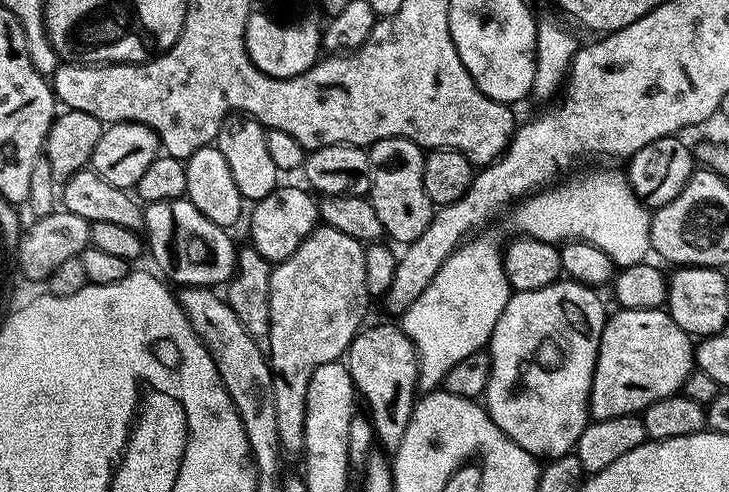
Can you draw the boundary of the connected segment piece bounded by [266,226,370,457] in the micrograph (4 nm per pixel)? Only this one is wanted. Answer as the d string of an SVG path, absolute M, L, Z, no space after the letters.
M317 226L312 233L290 254L290 258L279 261L273 267L270 278L270 338L266 355L272 368L274 411L278 417L278 438L281 449L289 457L299 457L304 450L306 438L306 390L310 378L318 366L340 360L352 345L352 339L361 331L368 312L370 297L366 290L365 245L327 226Z

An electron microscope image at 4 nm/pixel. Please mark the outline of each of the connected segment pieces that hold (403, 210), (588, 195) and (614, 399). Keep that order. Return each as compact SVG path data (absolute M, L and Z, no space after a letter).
M382 138L371 144L367 154L372 175L370 199L378 222L382 222L389 241L397 240L392 242L400 246L413 244L422 238L422 230L430 226L434 215L434 206L424 189L425 149L406 138Z
M623 171L588 172L581 180L559 184L523 197L511 209L517 233L557 246L569 240L585 240L598 246L620 268L639 264L647 257L644 255L649 255L652 218L649 209L632 193Z
M616 310L604 322L588 407L592 420L643 413L654 402L675 396L694 371L694 340L667 311Z

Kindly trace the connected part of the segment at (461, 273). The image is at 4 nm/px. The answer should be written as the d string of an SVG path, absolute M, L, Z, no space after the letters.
M488 234L477 235L452 252L450 258L442 262L438 274L434 274L430 286L426 286L420 297L399 317L399 327L416 348L421 389L439 389L451 368L487 345L492 339L498 314L506 310L506 302L512 296L501 245L484 235Z

